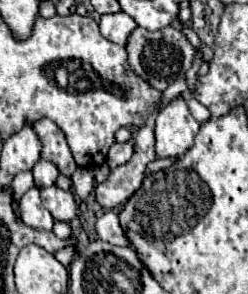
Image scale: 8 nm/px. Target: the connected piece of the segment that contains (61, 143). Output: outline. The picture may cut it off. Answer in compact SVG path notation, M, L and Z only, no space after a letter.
M40 119L32 125L32 129L36 131L36 135L42 143L40 157L54 163L62 175L72 177L72 173L76 171L76 163L74 163L72 153L66 145L66 139L62 137L64 133L58 129L58 125L54 125L54 121Z

